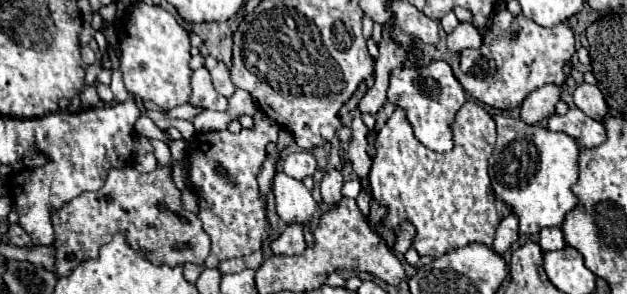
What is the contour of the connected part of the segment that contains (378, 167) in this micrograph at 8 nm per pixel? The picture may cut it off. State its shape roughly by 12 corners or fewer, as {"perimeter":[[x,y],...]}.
{"perimeter":[[476,102],[440,154],[402,108],[368,174],[382,224],[420,256],[492,246],[510,206],[488,176],[496,124]]}

